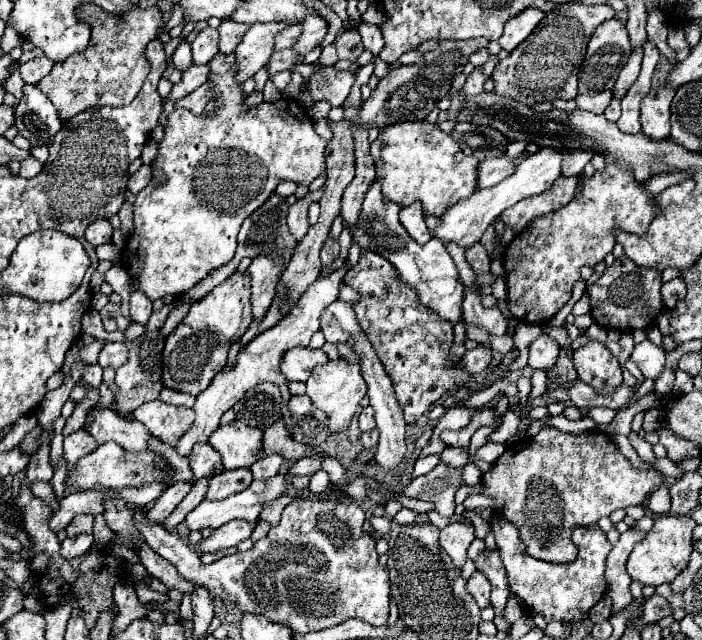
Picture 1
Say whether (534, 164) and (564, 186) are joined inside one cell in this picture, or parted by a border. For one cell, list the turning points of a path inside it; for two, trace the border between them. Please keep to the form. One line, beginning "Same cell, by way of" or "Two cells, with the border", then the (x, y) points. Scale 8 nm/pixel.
Two cells, with the border (498, 218), (499, 215), (503, 214), (503, 211), (506, 211), (519, 201), (539, 195), (543, 191), (550, 189), (555, 179), (561, 175)

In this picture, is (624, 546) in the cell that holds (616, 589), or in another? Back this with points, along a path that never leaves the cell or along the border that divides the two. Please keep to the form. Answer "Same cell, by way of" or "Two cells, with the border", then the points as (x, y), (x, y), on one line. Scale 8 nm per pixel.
Same cell, by way of (615, 568)

